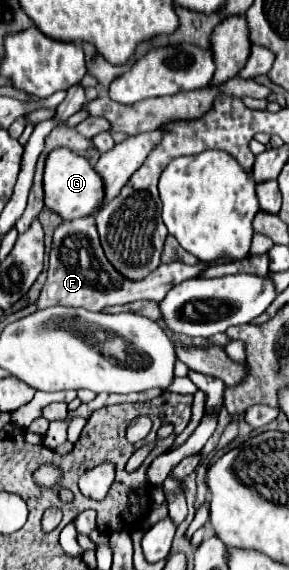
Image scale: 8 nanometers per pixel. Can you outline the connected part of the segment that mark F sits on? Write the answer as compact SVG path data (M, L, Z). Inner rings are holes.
M79 218L79 220L67 220L63 222L53 236L53 248L51 248L51 260L49 260L49 276L41 290L41 296L37 300L37 308L49 308L55 304L61 306L77 306L87 308L93 312L99 312L113 304L129 304L135 300L163 300L163 296L173 288L175 284L183 280L197 278L203 270L207 270L209 264L195 264L187 266L183 262L171 262L161 264L155 272L151 272L145 280L131 282L123 278L105 258L103 248L99 244L95 218Z

